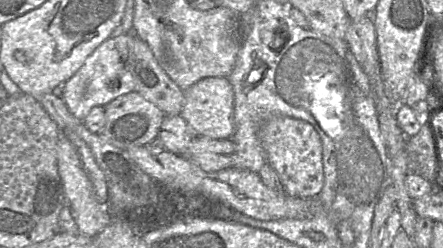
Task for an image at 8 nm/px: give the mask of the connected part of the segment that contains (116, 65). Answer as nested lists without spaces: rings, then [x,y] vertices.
[[[130,32],[110,37],[90,54],[81,68],[64,83],[62,99],[70,113],[83,122],[93,107],[105,106],[115,98],[134,91],[135,82],[126,68],[130,40],[136,34]]]

